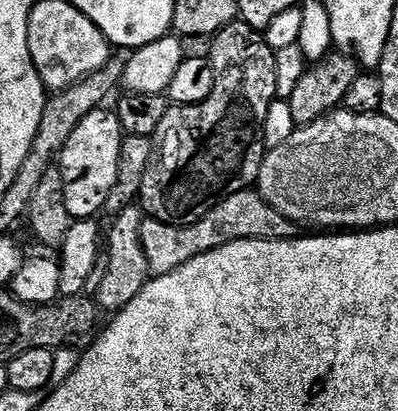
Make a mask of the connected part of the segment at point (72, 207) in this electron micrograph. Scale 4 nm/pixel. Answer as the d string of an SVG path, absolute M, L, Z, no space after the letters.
M98 109L87 113L75 133L67 137L67 145L59 156L59 166L63 173L63 194L67 196L67 213L74 221L100 216L107 205L107 197L119 177L119 149L123 132L116 110Z

